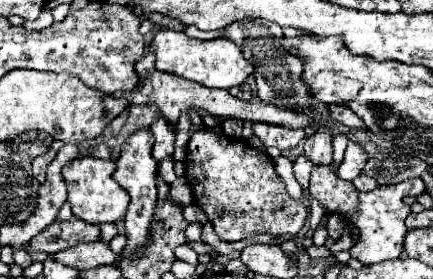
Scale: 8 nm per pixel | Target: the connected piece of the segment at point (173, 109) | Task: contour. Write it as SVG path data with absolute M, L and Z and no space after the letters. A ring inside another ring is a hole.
M147 54L143 60L137 62L135 72L139 76L139 84L129 90L129 92L115 92L111 96L115 98L125 98L129 104L145 104L153 102L163 116L169 122L177 122L177 118L187 112L189 108L197 108L197 110L205 110L217 118L237 118L237 120L251 120L251 122L267 122L267 124L281 124L287 128L307 128L309 126L309 116L301 114L301 112L293 112L287 108L279 108L279 106L271 106L271 104L247 104L237 100L235 96L231 96L227 90L215 90L215 88L205 88L203 84L195 84L191 80L183 80L181 76L167 76L165 72L155 70L155 58L151 54Z

